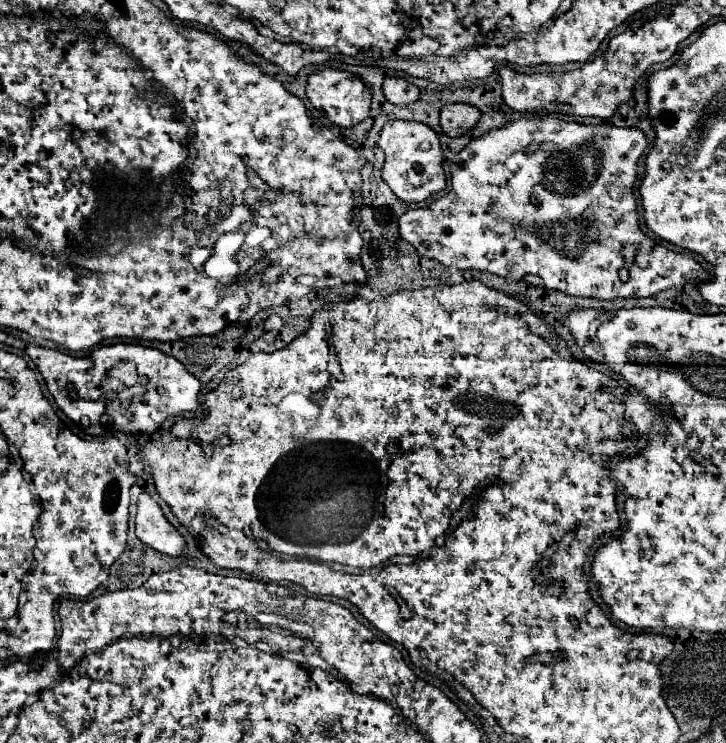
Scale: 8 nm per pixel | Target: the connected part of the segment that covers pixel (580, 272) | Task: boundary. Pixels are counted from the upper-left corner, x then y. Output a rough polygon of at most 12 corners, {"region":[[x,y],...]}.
{"region":[[521,118],[399,218],[443,266],[599,300],[707,280],[639,230],[639,128]]}

